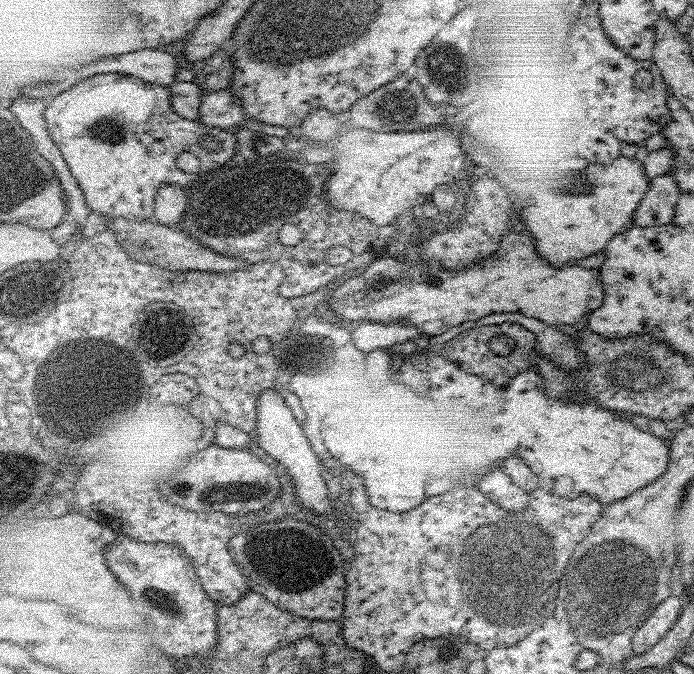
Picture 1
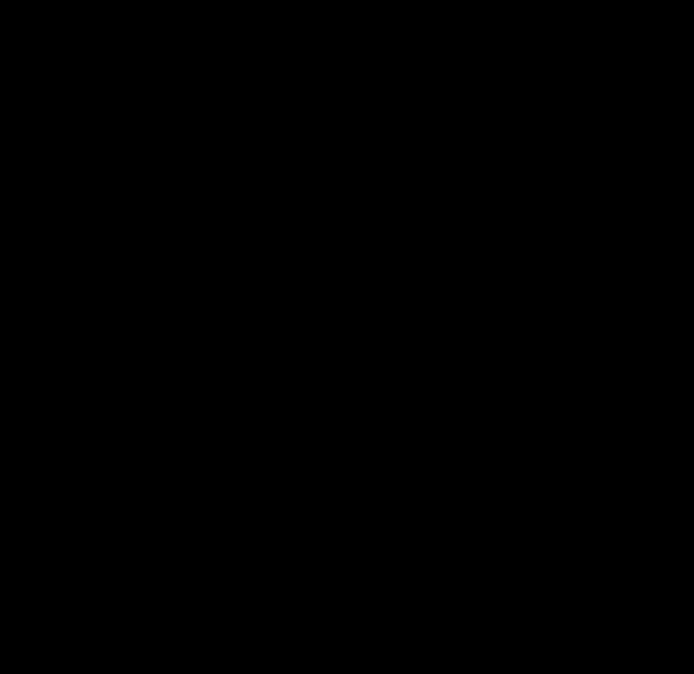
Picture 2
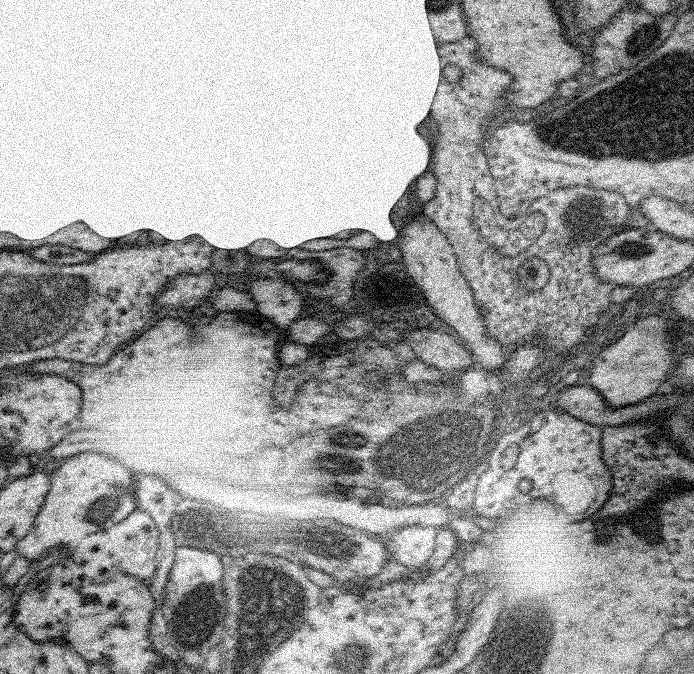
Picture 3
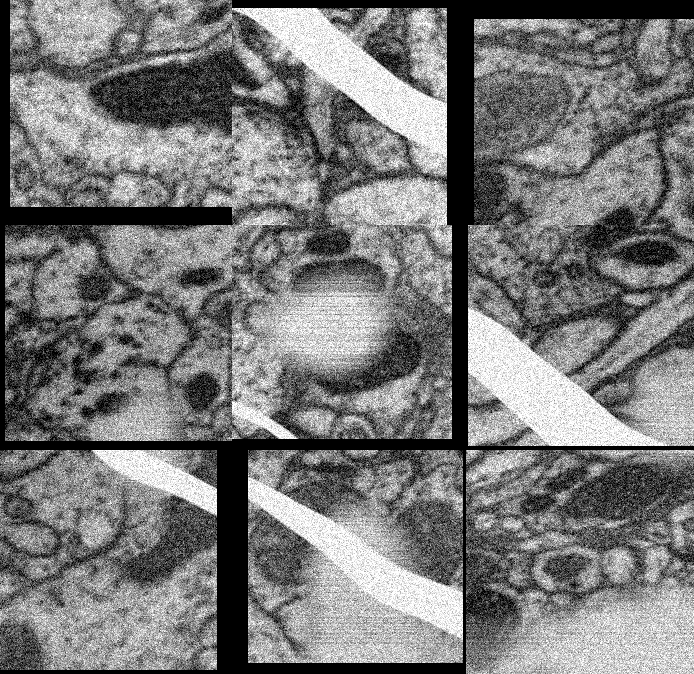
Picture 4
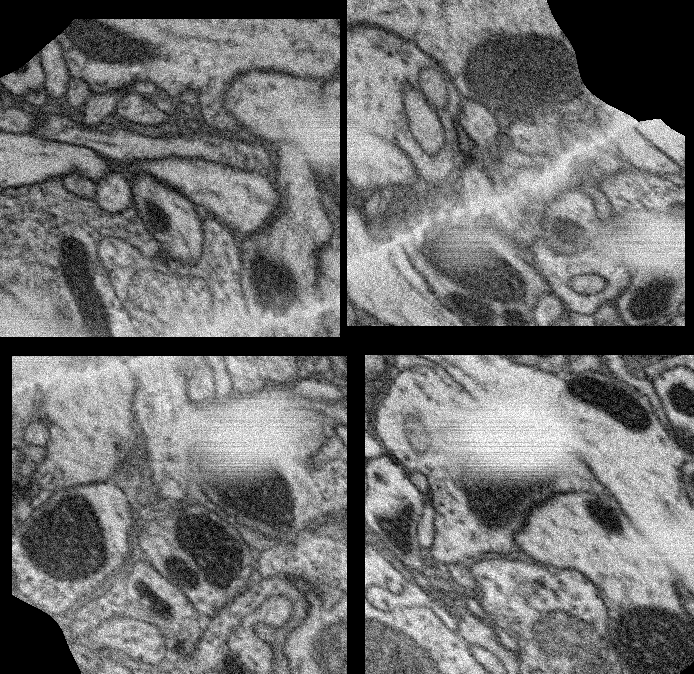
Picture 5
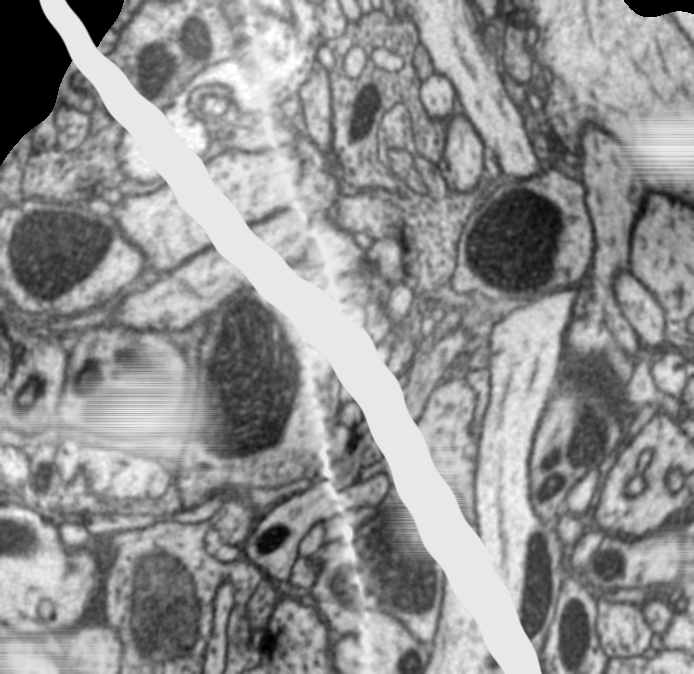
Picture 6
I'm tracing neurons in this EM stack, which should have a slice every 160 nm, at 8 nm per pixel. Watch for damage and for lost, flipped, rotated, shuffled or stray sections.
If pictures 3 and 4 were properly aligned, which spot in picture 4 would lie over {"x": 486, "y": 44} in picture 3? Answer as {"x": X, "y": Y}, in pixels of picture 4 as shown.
{"x": 65, "y": 2}

